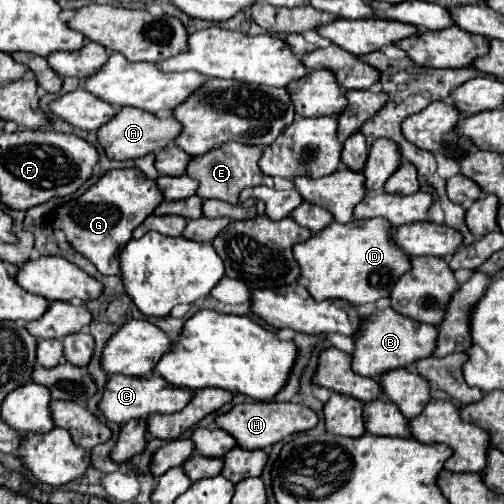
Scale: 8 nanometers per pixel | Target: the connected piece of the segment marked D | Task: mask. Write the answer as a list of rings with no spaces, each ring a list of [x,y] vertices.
[[[384,218],[328,224],[328,228],[310,240],[294,246],[294,258],[300,266],[298,282],[316,296],[316,300],[340,298],[354,306],[390,296],[396,280],[410,270],[410,258],[390,242],[390,232],[392,226]]]

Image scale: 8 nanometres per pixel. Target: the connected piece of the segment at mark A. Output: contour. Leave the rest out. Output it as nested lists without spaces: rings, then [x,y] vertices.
[[[122,106],[114,114],[114,118],[110,118],[106,124],[98,128],[96,134],[98,134],[98,142],[102,144],[110,160],[134,160],[150,152],[158,152],[168,142],[172,142],[180,134],[180,124],[174,118],[156,118],[154,114],[144,112],[140,108]]]

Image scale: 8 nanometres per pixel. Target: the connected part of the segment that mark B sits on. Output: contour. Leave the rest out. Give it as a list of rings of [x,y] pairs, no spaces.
[[[376,308],[366,316],[366,324],[362,324],[362,332],[354,336],[354,352],[352,352],[352,368],[360,376],[378,378],[382,372],[410,366],[412,362],[426,358],[432,354],[436,344],[438,328],[432,324],[422,324],[418,320],[410,320],[394,312],[392,308]]]

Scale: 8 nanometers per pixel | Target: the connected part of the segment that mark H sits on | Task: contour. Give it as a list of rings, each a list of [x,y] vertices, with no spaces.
[[[248,402],[248,404],[236,404],[230,412],[218,416],[214,422],[218,428],[234,436],[240,448],[256,450],[256,448],[272,446],[294,432],[314,428],[318,422],[318,416],[308,406],[298,402]]]

